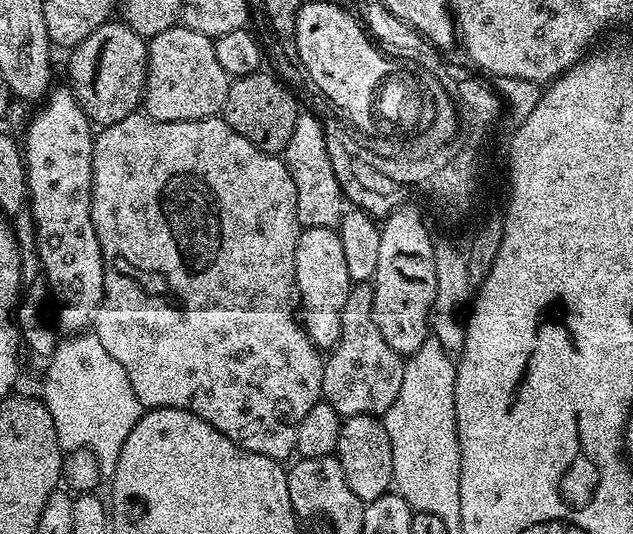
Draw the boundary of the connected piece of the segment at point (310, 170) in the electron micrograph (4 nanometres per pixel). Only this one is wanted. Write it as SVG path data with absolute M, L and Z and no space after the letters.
M308 110L301 111L298 122L294 122L294 134L290 134L290 142L284 147L282 159L290 170L290 178L294 178L296 217L301 229L339 229L342 214L346 211L346 197L340 188L338 174L334 174L334 166L330 166L324 125L319 116Z

